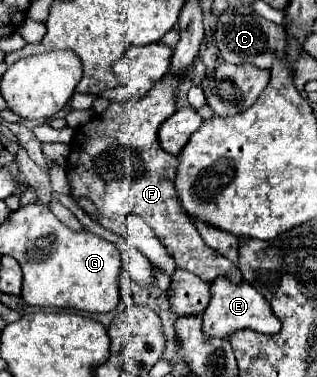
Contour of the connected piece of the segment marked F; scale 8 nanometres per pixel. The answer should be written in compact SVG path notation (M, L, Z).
M167 73L165 77L161 77L161 81L155 81L153 87L149 89L149 93L137 101L111 101L109 107L97 115L95 119L91 119L89 123L81 125L79 129L75 129L77 133L73 135L71 141L71 153L67 159L67 179L71 185L71 197L87 197L91 199L99 211L99 223L122 237L123 219L129 213L135 213L139 217L145 219L145 223L155 231L155 235L161 239L161 243L167 247L167 251L175 257L177 267L183 267L191 273L197 273L203 281L211 283L215 277L227 277L233 283L243 281L241 271L237 269L237 265L233 265L229 259L221 257L219 253L213 253L213 249L209 249L205 245L205 241L201 241L201 235L197 233L193 221L189 221L189 213L185 213L185 209L181 209L181 201L177 201L177 189L175 189L175 173L177 173L177 155L165 153L165 149L161 149L159 145L159 127L163 125L163 121L167 117L171 117L177 111L177 93L179 85L183 83L185 75L181 77L173 77L173 73Z

